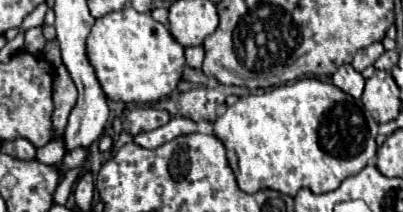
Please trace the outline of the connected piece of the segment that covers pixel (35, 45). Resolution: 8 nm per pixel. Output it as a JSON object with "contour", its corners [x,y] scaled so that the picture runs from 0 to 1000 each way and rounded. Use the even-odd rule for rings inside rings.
{"contour":[[[74,132],[74,142],[65,142],[60,179],[65,179],[65,236],[69,236],[74,255],[99,255],[99,245],[109,236],[114,179],[109,179],[109,160],[104,160],[99,132]]]}

